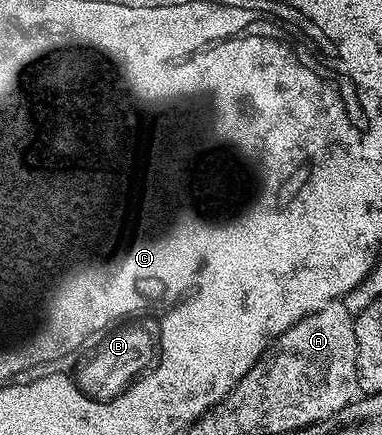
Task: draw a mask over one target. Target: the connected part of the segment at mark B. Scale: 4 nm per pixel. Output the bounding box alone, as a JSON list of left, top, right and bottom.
[33,311,165,403]

